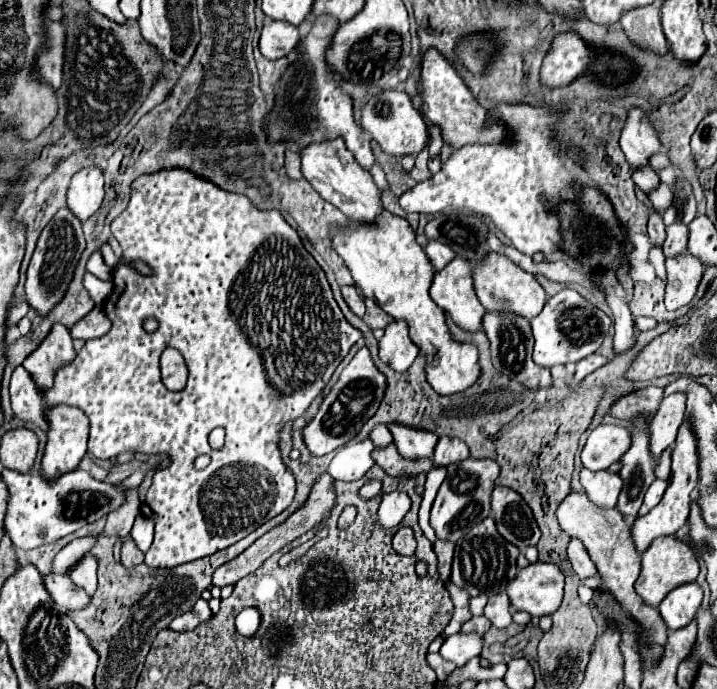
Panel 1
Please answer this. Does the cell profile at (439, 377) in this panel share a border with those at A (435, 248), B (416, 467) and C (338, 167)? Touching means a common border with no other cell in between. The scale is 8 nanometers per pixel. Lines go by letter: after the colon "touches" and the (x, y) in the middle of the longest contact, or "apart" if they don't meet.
A: touches (429, 260)
B: apart
C: touches (368, 223)

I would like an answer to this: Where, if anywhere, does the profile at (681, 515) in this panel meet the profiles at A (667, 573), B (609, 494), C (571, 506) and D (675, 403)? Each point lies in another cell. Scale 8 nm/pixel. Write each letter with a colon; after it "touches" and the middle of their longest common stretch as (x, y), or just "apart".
A: touches (655, 539)
B: apart
C: touches (633, 541)
D: touches (678, 430)

